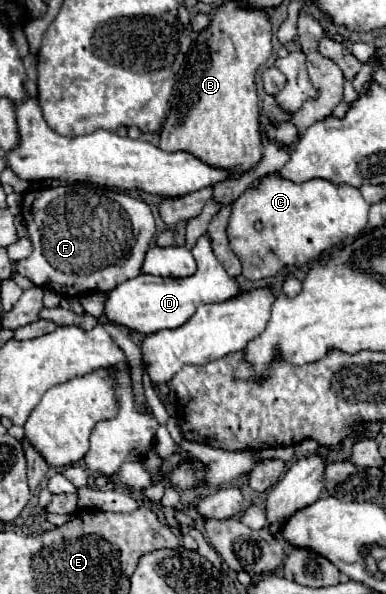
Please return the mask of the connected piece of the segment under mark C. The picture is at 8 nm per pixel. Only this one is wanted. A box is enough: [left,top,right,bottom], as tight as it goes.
[228,172,370,280]

